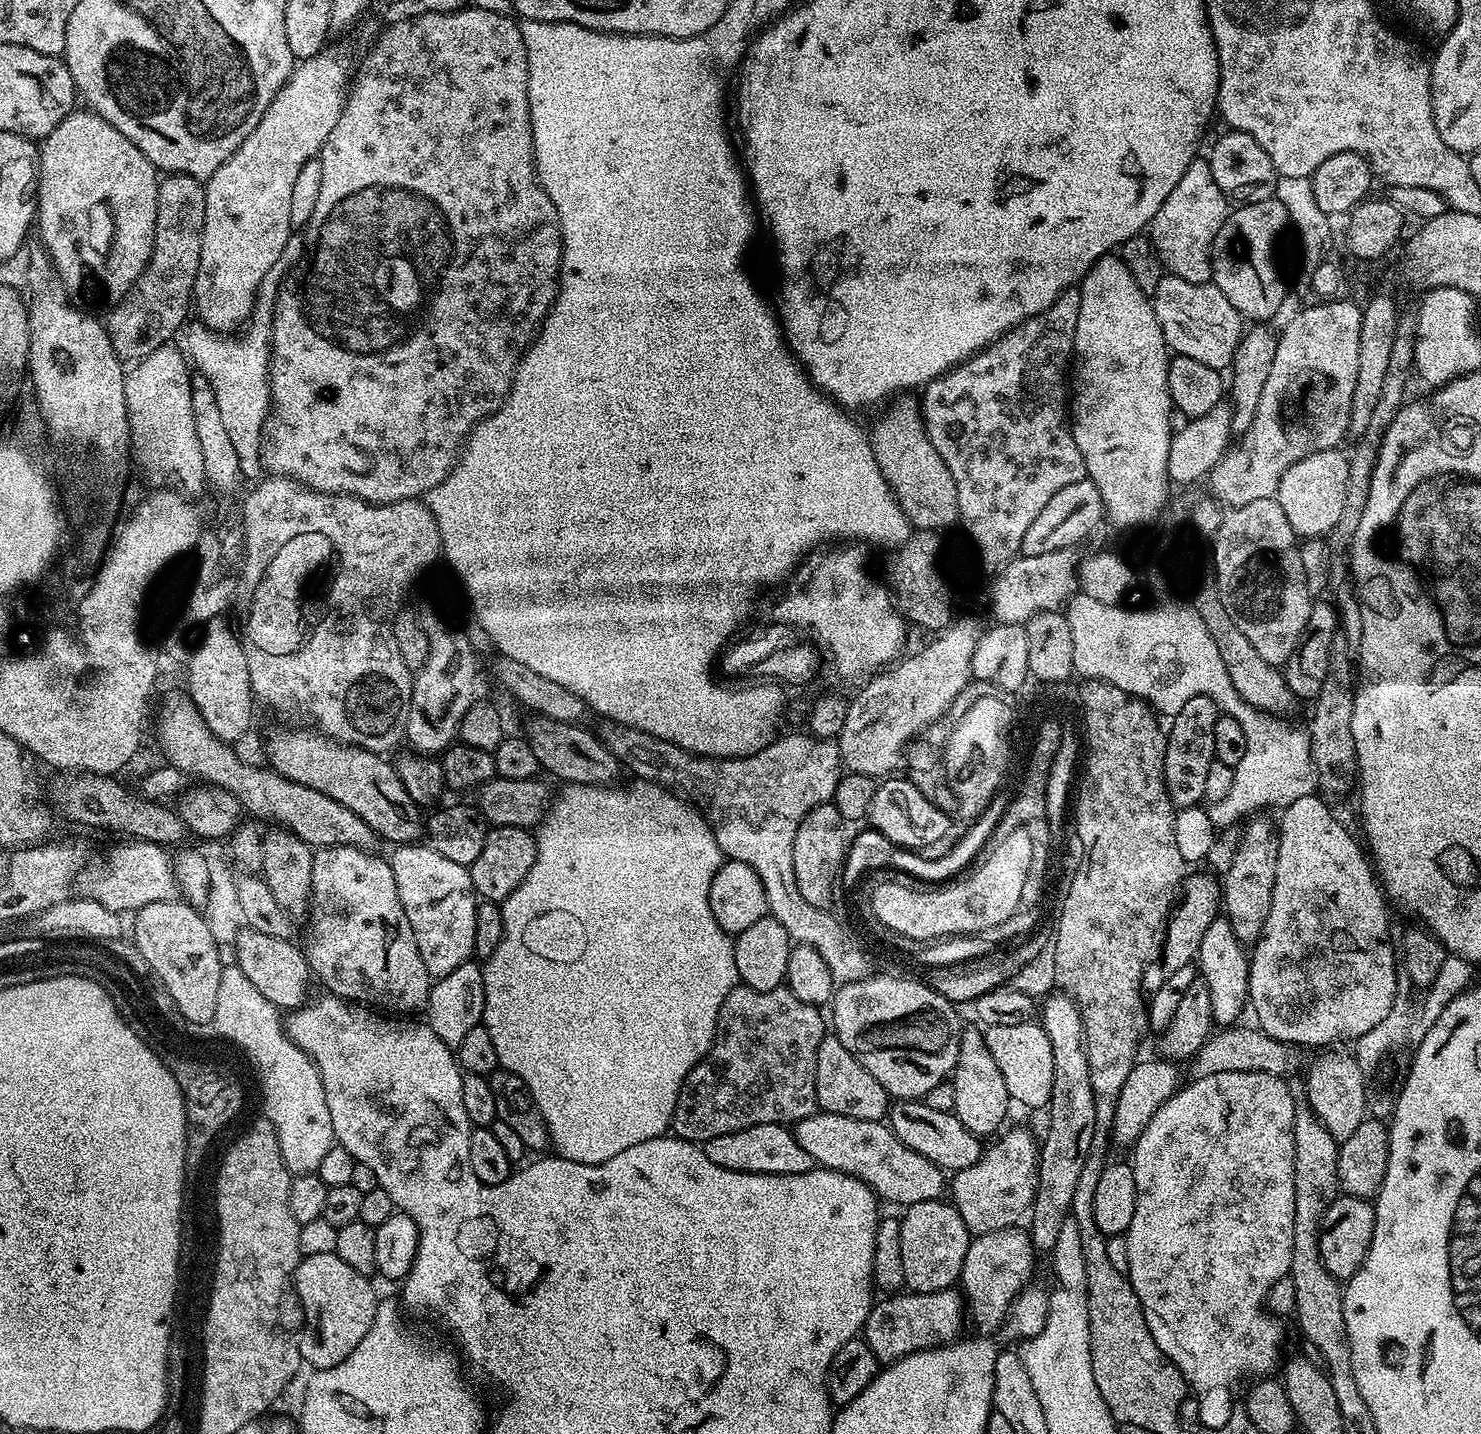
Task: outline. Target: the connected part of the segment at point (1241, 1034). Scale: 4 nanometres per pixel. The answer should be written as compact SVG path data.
M1224 1026L1209 1036L1208 1041L1196 1051L1196 1055L1190 1061L1192 1080L1210 1078L1210 1074L1226 1074L1227 1072L1269 1072L1275 1076L1292 1078L1300 1067L1301 1069L1305 1067L1304 1056L1300 1053L1303 1051L1297 1045L1270 1038L1256 1026L1240 1027Z

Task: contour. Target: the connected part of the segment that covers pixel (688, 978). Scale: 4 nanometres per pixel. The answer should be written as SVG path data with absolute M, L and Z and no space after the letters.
M639 778L631 782L633 784L625 788L603 784L564 784L561 787L561 792L551 801L544 819L535 829L536 857L530 872L502 901L502 942L498 942L498 950L494 950L494 954L482 964L482 1023L494 1042L500 1068L522 1078L548 1127L548 1138L555 1155L579 1164L601 1164L622 1150L630 1150L630 1146L638 1146L638 1142L658 1138L669 1131L684 1079L712 1049L722 1002L726 994L740 984L738 966L734 966L733 937L718 926L710 902L710 882L714 882L714 874L726 857L712 833L707 815L683 795L659 784Z

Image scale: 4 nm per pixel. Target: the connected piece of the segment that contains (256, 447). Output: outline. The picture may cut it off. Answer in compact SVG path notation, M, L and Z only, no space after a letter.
M270 274L262 278L252 308L250 323L237 334L214 331L201 320L191 321L184 330L184 347L193 369L204 375L216 398L221 421L236 450L241 475L259 479L263 471L260 463L260 439L271 411L271 392L268 374L271 364L273 310L283 277Z

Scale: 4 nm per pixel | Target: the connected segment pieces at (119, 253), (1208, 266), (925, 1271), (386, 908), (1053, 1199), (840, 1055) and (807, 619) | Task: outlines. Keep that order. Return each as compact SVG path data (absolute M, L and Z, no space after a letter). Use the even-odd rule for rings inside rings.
M73 110L38 148L35 227L40 228L39 243L48 252L56 277L64 283L68 299L115 306L139 278L151 258L155 212L158 202L158 170L126 138L91 110Z
M1197 158L1186 166L1178 186L1158 206L1150 225L1150 239L1165 273L1186 278L1186 282L1207 284L1212 280L1212 244L1230 213L1230 201L1218 190L1207 159Z
M943 1199L911 1205L900 1220L904 1283L913 1292L937 1292L959 1281L970 1233L958 1210Z
M352 845L321 848L312 858L312 887L310 889L310 904L312 900L312 937L308 945L303 945L302 951L308 957L308 966L313 977L316 976L325 984L327 991L342 1000L359 1002L364 1006L371 1006L376 1010L383 1010L388 1014L416 1014L428 1003L428 989L430 977L426 970L426 962L422 962L422 954L418 950L418 942L414 938L414 930L410 922L406 922L406 914L402 910L402 902L398 898L398 886L394 886L392 865L387 859L380 856L371 856L371 851L363 848L353 848Z
M1067 994L1049 995L1047 999L1043 1001L1043 1004L1044 1017L1042 1017L1042 1023L1044 1029L1046 1030L1046 1034L1050 1038L1050 1046L1054 1050L1054 1090L1052 1091L1052 1103L1047 1105L1046 1108L1046 1113L1048 1112L1048 1133L1045 1134L1044 1140L1042 1136L1042 1143L1038 1148L1037 1190L1030 1209L1030 1220L1032 1216L1032 1222L1030 1226L1028 1225L1028 1233L1032 1237L1032 1244L1035 1245L1037 1251L1050 1252L1057 1244L1058 1233L1061 1230L1062 1222L1068 1218L1069 1212L1071 1211L1074 1188L1078 1182L1078 1175L1081 1174L1085 1158L1088 1156L1088 1151L1092 1145L1092 1139L1094 1138L1094 1126L1096 1125L1096 1103L1094 1102L1094 1090L1090 1086L1090 1066L1088 1065L1086 1048L1084 1047L1084 1027L1082 1026L1082 1017L1080 1017L1080 1007L1078 1007L1075 1000Z
M834 1034L825 1035L818 1046L816 1102L823 1111L846 1114L846 1118L883 1121L890 1112L890 1097L882 1082L878 1082Z
M859 544L848 548L848 552L831 552L820 560L820 564L812 560L812 572L804 568L804 572L796 576L796 584L792 584L792 600L780 604L780 616L816 628L820 644L836 656L839 672L865 672L881 662L891 665L905 651L904 639L910 630L897 611L889 589L883 583L872 584L872 580L864 576L860 564L864 564L867 553ZM816 576L820 576L820 580L816 580Z

